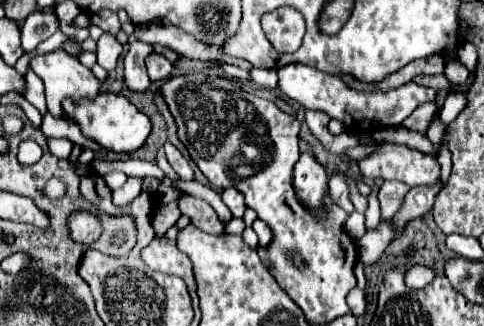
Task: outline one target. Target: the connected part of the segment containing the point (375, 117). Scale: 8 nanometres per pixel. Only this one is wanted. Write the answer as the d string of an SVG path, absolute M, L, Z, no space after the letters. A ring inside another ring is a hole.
M290 63L284 68L278 68L278 88L292 100L300 102L306 108L312 110L322 110L330 118L340 120L348 130L352 132L370 132L380 126L400 126L406 116L414 112L416 106L422 102L434 102L436 90L418 86L414 82L408 82L396 90L374 90L374 92L362 92L362 90L352 90L348 88L338 76L334 74L324 74L322 70L300 64Z

